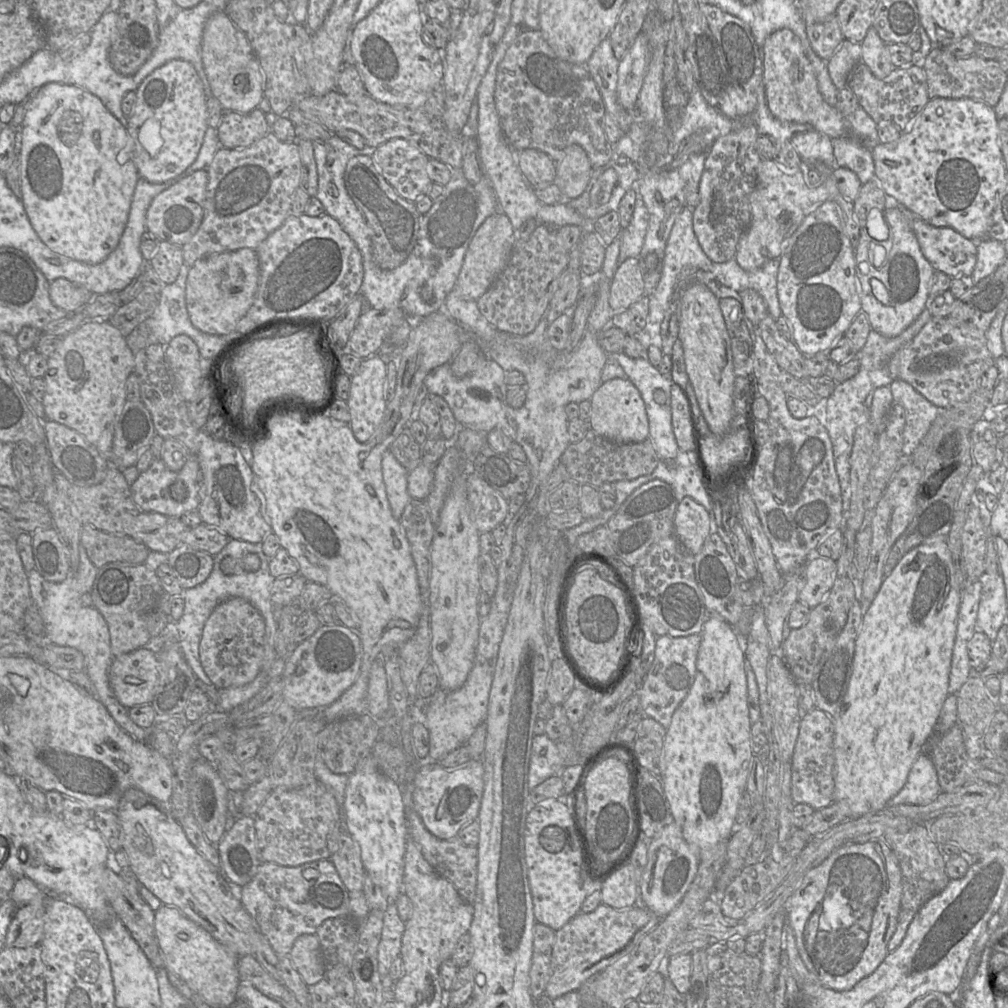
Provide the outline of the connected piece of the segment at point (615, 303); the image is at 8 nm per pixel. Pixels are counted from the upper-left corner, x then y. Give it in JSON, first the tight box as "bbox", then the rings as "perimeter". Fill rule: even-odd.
{"bbox":[609,257,645,312],"perimeter":[[[631,257],[621,263],[613,276],[609,305],[614,312],[624,310],[645,295],[640,260]]]}

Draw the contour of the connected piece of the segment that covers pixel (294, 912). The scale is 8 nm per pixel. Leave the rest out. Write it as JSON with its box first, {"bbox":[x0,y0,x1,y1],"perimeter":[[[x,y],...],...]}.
{"bbox":[240,859,350,955],"perimeter":[[[320,859],[296,867],[273,862],[261,863],[252,880],[240,888],[240,899],[277,955],[289,955],[295,940],[300,935],[315,934],[325,920],[346,916],[350,902],[349,891],[330,859]]]}

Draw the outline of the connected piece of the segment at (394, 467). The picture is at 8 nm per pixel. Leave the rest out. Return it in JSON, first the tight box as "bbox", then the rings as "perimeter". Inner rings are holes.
{"bbox":[381,450,413,520],"perimeter":[[[390,450],[383,454],[381,465],[391,511],[394,518],[399,520],[408,502],[413,499],[408,493],[409,470],[395,458]]]}

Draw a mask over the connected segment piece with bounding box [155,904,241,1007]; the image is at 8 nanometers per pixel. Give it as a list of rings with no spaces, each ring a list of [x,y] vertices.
[[[162,904],[155,912],[155,931],[164,955],[164,968],[183,979],[211,1007],[229,1007],[237,1000],[239,956],[228,950],[203,927],[176,907]]]

